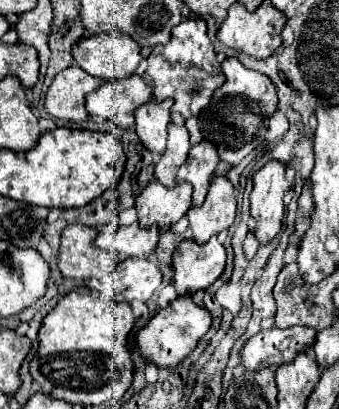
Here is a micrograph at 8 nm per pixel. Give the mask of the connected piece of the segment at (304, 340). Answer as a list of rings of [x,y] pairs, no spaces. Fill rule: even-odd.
[[[292,326],[288,330],[260,330],[242,346],[242,366],[250,372],[256,372],[262,368],[288,364],[296,358],[296,354],[310,348],[314,338],[316,330],[308,330],[304,326]]]

